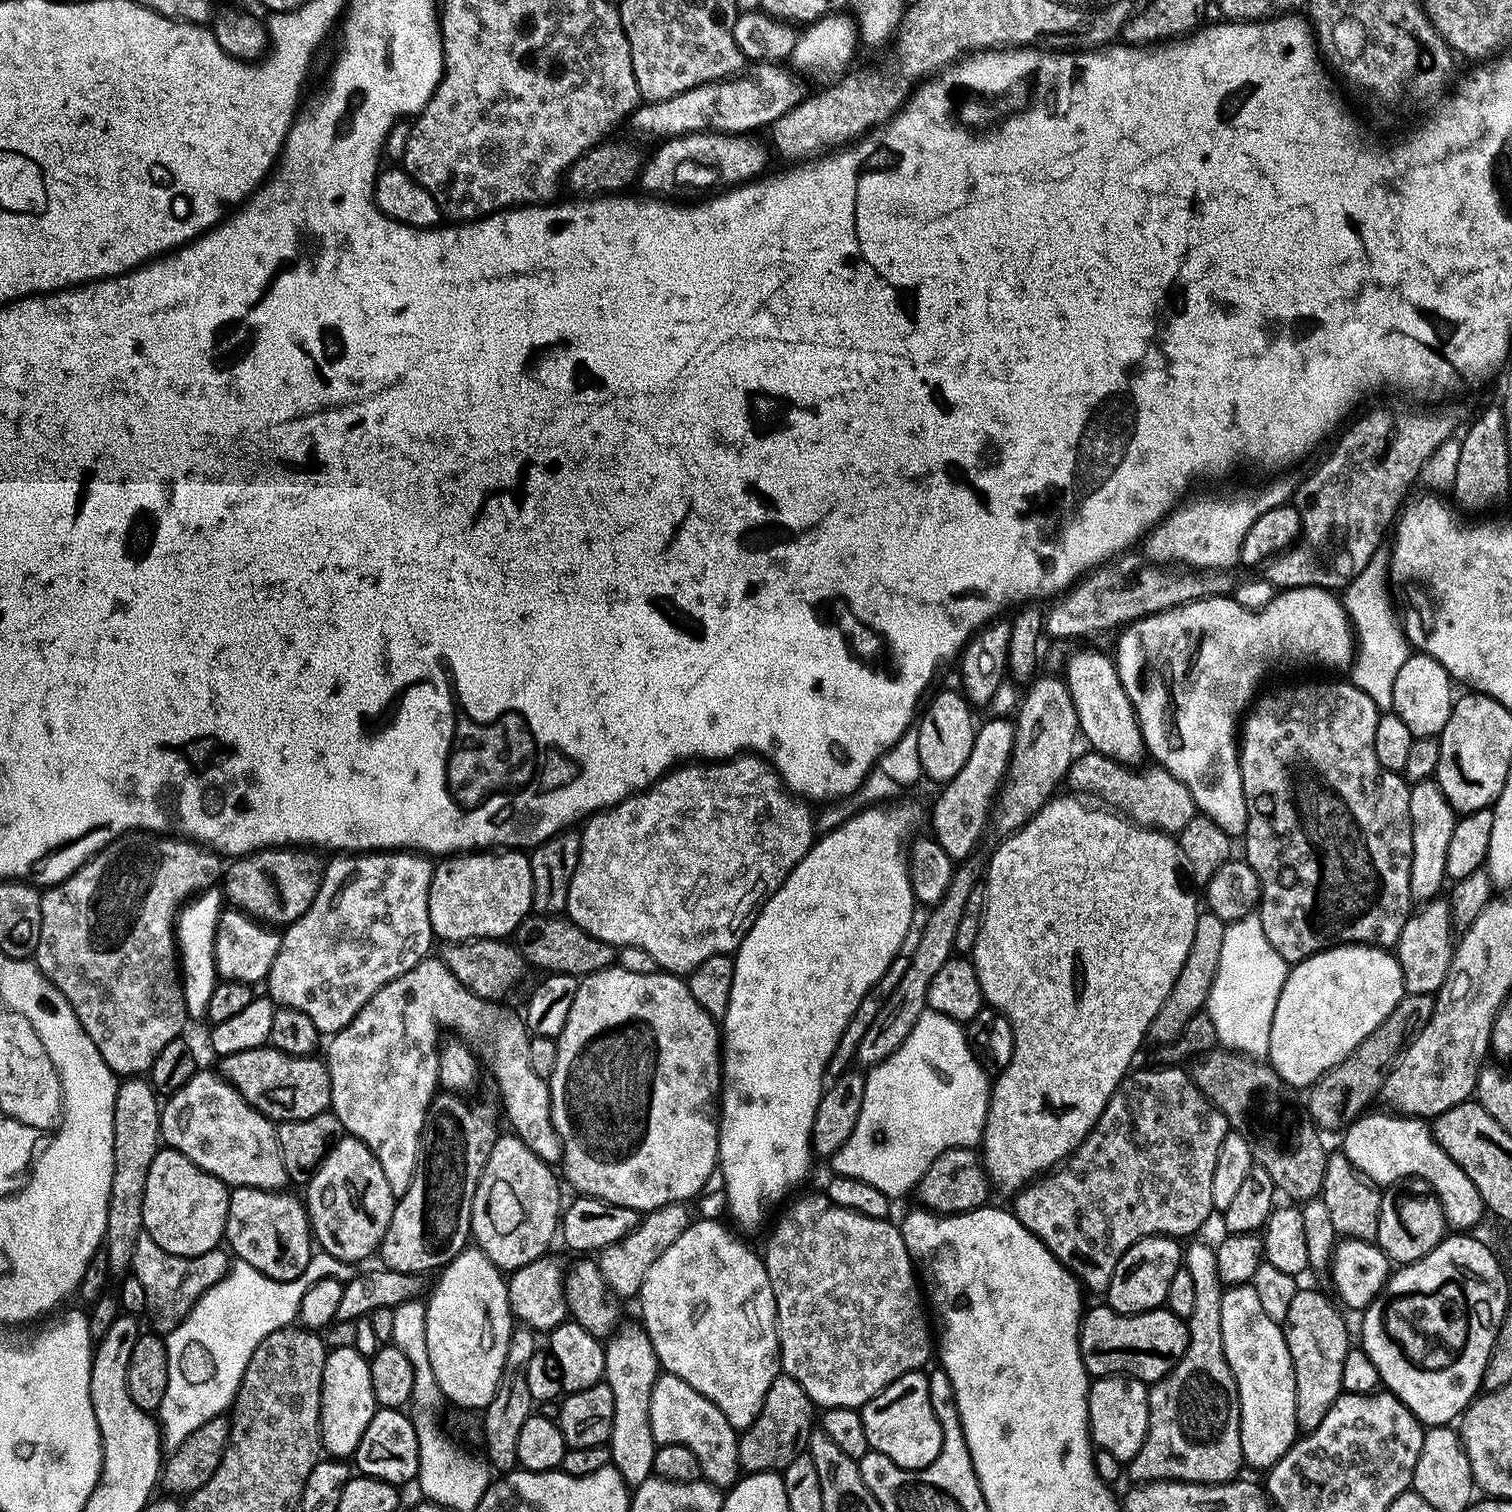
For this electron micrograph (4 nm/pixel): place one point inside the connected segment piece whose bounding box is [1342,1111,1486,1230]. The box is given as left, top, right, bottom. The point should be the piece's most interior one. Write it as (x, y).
(1383, 1148)

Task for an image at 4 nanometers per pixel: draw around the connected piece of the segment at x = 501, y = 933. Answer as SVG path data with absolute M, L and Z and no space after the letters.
M477 850L445 856L432 869L428 905L432 935L437 941L511 937L532 912L528 856L520 850Z

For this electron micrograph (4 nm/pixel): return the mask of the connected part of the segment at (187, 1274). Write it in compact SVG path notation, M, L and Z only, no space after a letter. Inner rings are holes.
M141 1234L134 1246L130 1272L146 1289L146 1316L152 1319L151 1327L157 1333L167 1334L188 1317L188 1311L199 1302L202 1294L206 1294L206 1290L224 1279L229 1267L230 1256L223 1247L210 1250L201 1256L175 1256L162 1250L162 1246L154 1242L154 1238Z

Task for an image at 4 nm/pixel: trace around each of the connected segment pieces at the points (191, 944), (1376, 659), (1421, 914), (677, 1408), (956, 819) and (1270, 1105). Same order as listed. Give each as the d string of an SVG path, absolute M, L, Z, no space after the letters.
M213 886L207 892L201 892L185 903L176 918L174 931L178 949L178 967L182 973L184 1001L189 1017L193 1021L203 1021L208 1014L210 994L214 994L214 986L218 982L216 975L216 959L214 958L214 942L216 941L216 923L226 907L225 897L219 887Z
M1387 549L1376 551L1367 566L1342 590L1341 603L1352 622L1356 639L1356 653L1350 668L1351 683L1364 694L1380 711L1391 711L1393 706L1394 681L1398 671L1411 655L1407 633L1398 612L1395 612L1388 584L1390 585L1391 555Z
M1442 898L1425 901L1411 916L1394 945L1394 955L1402 970L1406 994L1435 995L1448 976L1454 955L1454 927L1449 903Z
M667 1374L656 1377L654 1390L650 1394L650 1430L654 1434L657 1445L681 1444L692 1450L698 1460L701 1477L721 1490L731 1488L741 1475L737 1429L732 1428L730 1422L726 1422L726 1414L722 1414L722 1410L718 1410L718 1406L714 1406L710 1398L698 1394L698 1390L694 1390L690 1382L682 1382L682 1378Z
M992 718L977 727L974 738L974 750L970 750L970 758L958 774L939 789L940 797L930 808L931 835L946 850L953 862L963 862L973 855L980 835L990 824L994 801L997 799L1001 785L1005 781L1012 747L1015 744L1014 724L1008 718Z
M1215 1048L1197 1057L1188 1072L1204 1096L1227 1118L1235 1131L1246 1132L1251 1127L1264 1135L1250 1142L1253 1163L1266 1170L1283 1197L1285 1195L1292 1199L1289 1201L1303 1204L1321 1195L1329 1153L1319 1139L1321 1133L1314 1121L1310 1118L1290 1121L1286 1130L1290 1135L1288 1143L1278 1143L1266 1136L1270 1132L1267 1123L1275 1118L1276 1110L1283 1106L1287 1091L1284 1081L1271 1065L1231 1049Z

